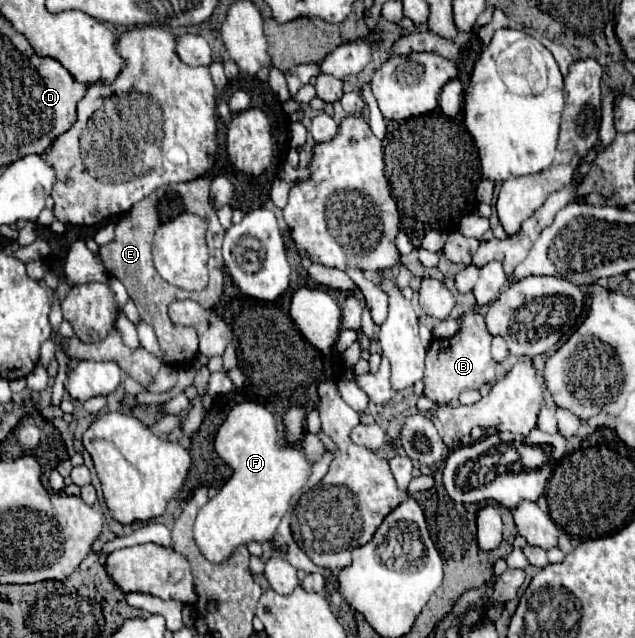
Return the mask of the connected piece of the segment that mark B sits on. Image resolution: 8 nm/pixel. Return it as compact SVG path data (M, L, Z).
M477 311L461 315L461 329L449 339L433 339L425 355L425 391L423 395L437 405L455 403L459 393L465 389L481 389L485 383L495 379L495 361L491 357L491 339L485 319Z

